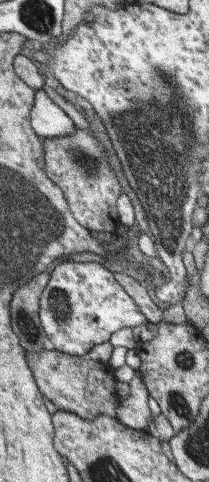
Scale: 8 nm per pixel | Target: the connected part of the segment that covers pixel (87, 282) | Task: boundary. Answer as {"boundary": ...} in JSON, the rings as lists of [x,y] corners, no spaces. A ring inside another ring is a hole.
{"boundary":[[[64,261],[56,266],[54,271],[50,272],[48,281],[41,291],[39,306],[38,317],[51,347],[71,356],[83,356],[85,352],[89,352],[91,346],[108,342],[111,334],[120,328],[131,329],[148,322],[133,299],[123,290],[114,276],[111,276],[111,272],[96,262]]]}

